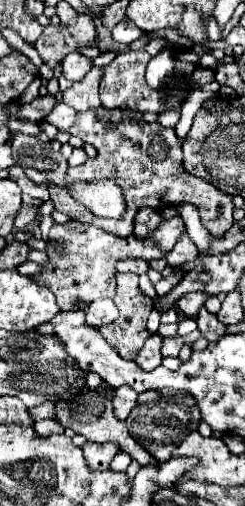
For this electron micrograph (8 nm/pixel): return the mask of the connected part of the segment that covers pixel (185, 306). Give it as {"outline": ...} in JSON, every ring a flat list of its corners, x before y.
{"outline":[[188,293,188,295,180,297,178,309,180,309,186,317,194,317,194,315,198,315,198,311,200,311,200,307,206,303,206,299,208,299,208,295,202,295,202,293]]}

